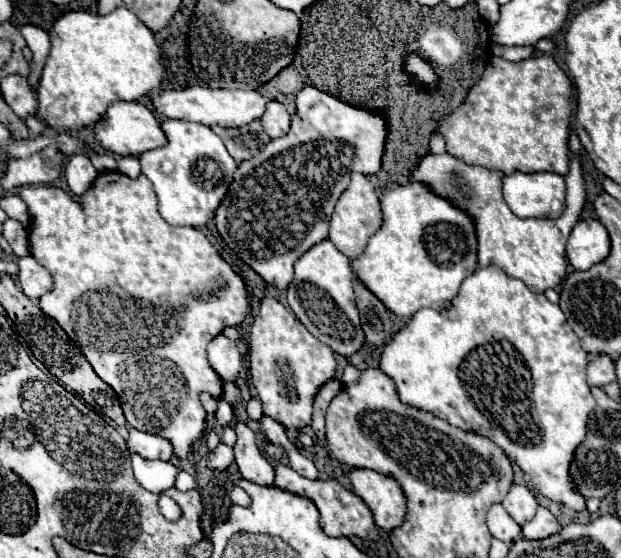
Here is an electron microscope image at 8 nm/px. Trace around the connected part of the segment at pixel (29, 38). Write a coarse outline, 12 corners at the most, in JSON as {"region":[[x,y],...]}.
{"region":[[41,27],[19,31],[33,51],[29,83],[35,89],[49,55],[49,35]]}

